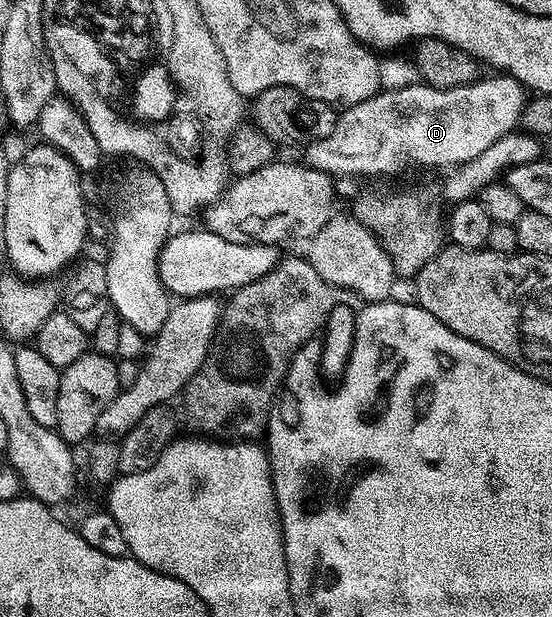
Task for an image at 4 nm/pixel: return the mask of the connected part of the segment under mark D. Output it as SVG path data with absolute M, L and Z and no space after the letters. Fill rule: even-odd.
M510 76L491 77L495 78L480 77L468 86L458 86L448 90L438 90L426 84L416 84L405 88L397 88L396 90L380 89L379 93L369 100L361 100L361 104L353 104L346 107L340 113L337 120L337 128L333 128L333 132L328 138L317 138L306 143L306 146L308 145L307 158L305 157L306 165L332 176L338 176L338 174L399 174L410 162L416 162L419 166L447 166L446 168L461 166L464 162L473 160L473 156L481 156L481 152L485 152L485 148L489 148L489 144L497 144L497 140L501 140L501 136L512 133L520 125L525 105L525 97L523 98L525 88L518 80Z

